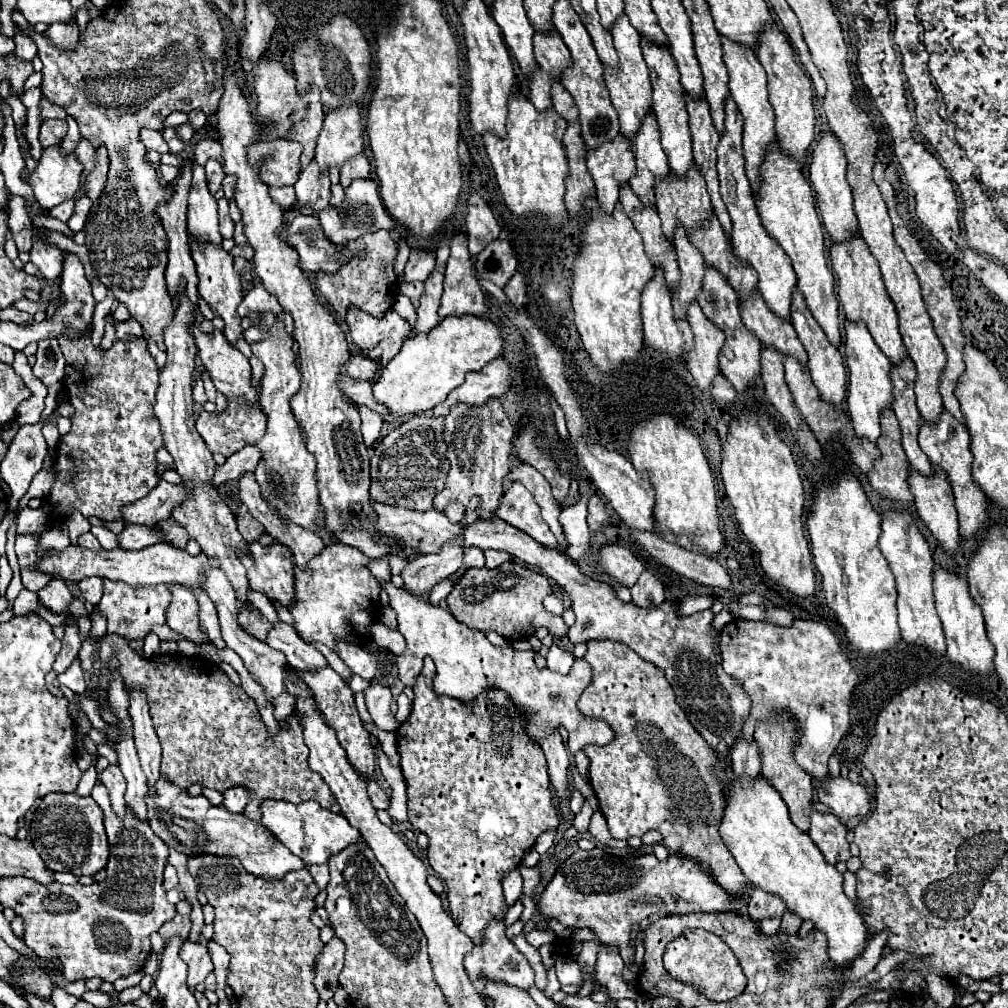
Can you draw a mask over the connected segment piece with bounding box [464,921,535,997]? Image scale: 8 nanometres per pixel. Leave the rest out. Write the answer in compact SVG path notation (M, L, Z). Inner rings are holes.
M493 921L485 933L483 945L475 945L473 951L465 955L464 966L466 972L473 983L473 987L479 991L483 997L483 983L491 979L491 983L511 983L511 987L519 989L529 989L535 985L535 971L531 963L525 959L525 955L505 937L505 925L503 921Z

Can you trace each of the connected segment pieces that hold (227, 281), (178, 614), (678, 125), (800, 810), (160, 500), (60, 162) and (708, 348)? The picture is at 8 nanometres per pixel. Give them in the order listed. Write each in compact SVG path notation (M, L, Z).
M193 239L191 243L191 255L197 265L197 275L199 275L199 295L215 309L215 313L225 321L225 337L231 345L235 345L239 339L243 339L243 327L241 327L241 315L237 313L239 303L243 301L243 291L241 291L241 279L239 273L233 269L233 257L223 251L221 247L215 245L205 245L205 247L195 247Z
M169 585L169 589L173 593L173 601L167 609L167 625L171 629L183 633L197 645L205 643L207 637L199 629L199 613L197 613L199 603L197 603L193 591L187 587L179 587L179 585Z
M641 39L643 45L643 57L647 61L649 73L651 73L651 85L653 85L653 111L657 115L657 125L661 131L661 147L669 159L669 167L677 177L685 177L687 171L693 165L693 153L691 153L691 131L689 131L689 115L685 107L685 91L679 83L679 69L675 67L675 61L671 59L671 53L667 49L661 49L653 45L647 39Z
M767 719L765 723L761 721L755 729L755 743L757 743L759 755L761 755L761 777L767 779L767 783L771 783L771 787L775 787L779 791L781 799L789 807L789 819L793 821L793 825L801 831L809 831L813 785L811 785L811 777L795 763L795 759L791 755L791 745L795 739L797 739L795 727L789 721Z
M161 481L159 487L155 487L147 497L129 503L123 507L123 521L127 525L153 525L161 519L169 519L171 511L179 507L187 499L187 485L171 485L167 481Z
M59 147L43 149L37 169L31 171L23 181L33 189L35 199L45 207L53 209L65 199L73 199L79 189L79 175L83 167L75 155L63 157Z
M691 303L689 311L687 311L687 321L695 333L695 349L691 349L687 353L687 369L693 375L697 387L701 389L701 393L715 401L713 393L711 393L711 383L717 375L721 375L719 371L719 351L723 347L723 331L719 331L719 327L715 327L715 323L711 323L701 307L697 303Z

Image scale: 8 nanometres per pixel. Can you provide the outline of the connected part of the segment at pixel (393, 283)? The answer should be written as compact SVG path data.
M381 229L375 233L361 235L359 239L347 241L341 245L343 249L349 249L357 255L349 259L337 273L315 273L315 289L325 299L329 309L337 315L337 319L345 321L349 307L357 307L369 315L375 315L381 319L389 307L393 307L397 295L399 295L399 281L393 271L393 263L397 257L397 241L391 237L389 231Z

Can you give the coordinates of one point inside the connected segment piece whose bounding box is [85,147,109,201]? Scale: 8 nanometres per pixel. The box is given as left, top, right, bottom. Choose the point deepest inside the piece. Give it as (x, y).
(95, 181)

